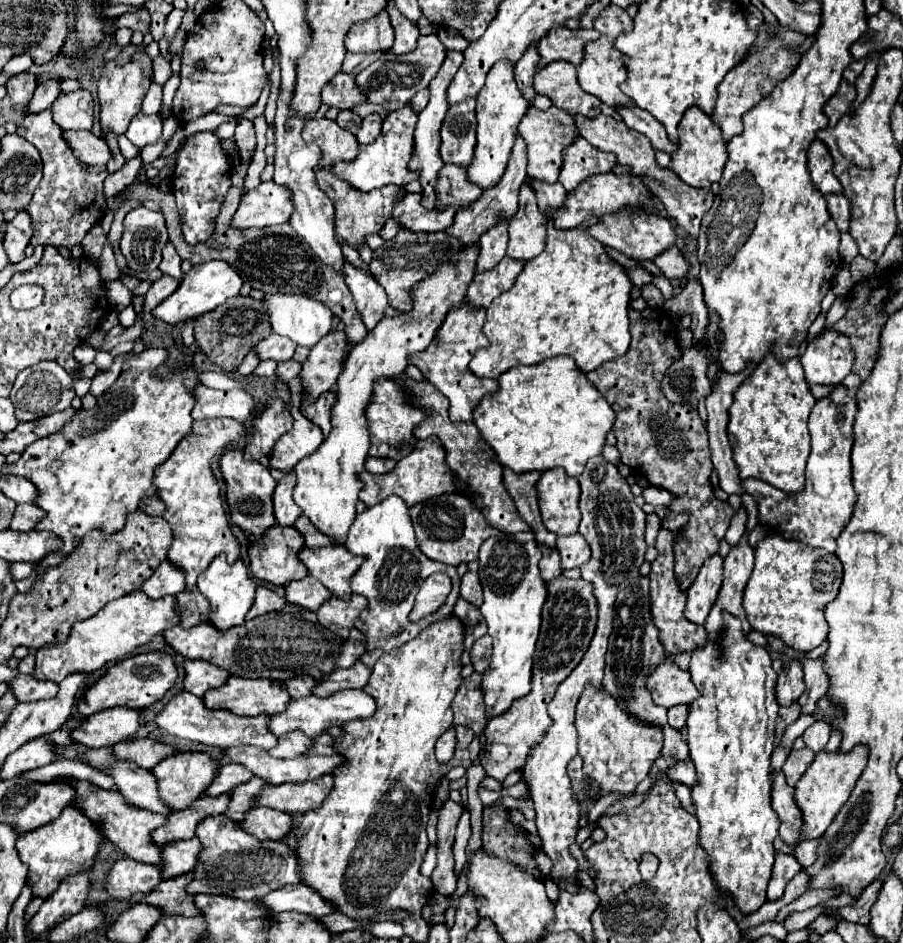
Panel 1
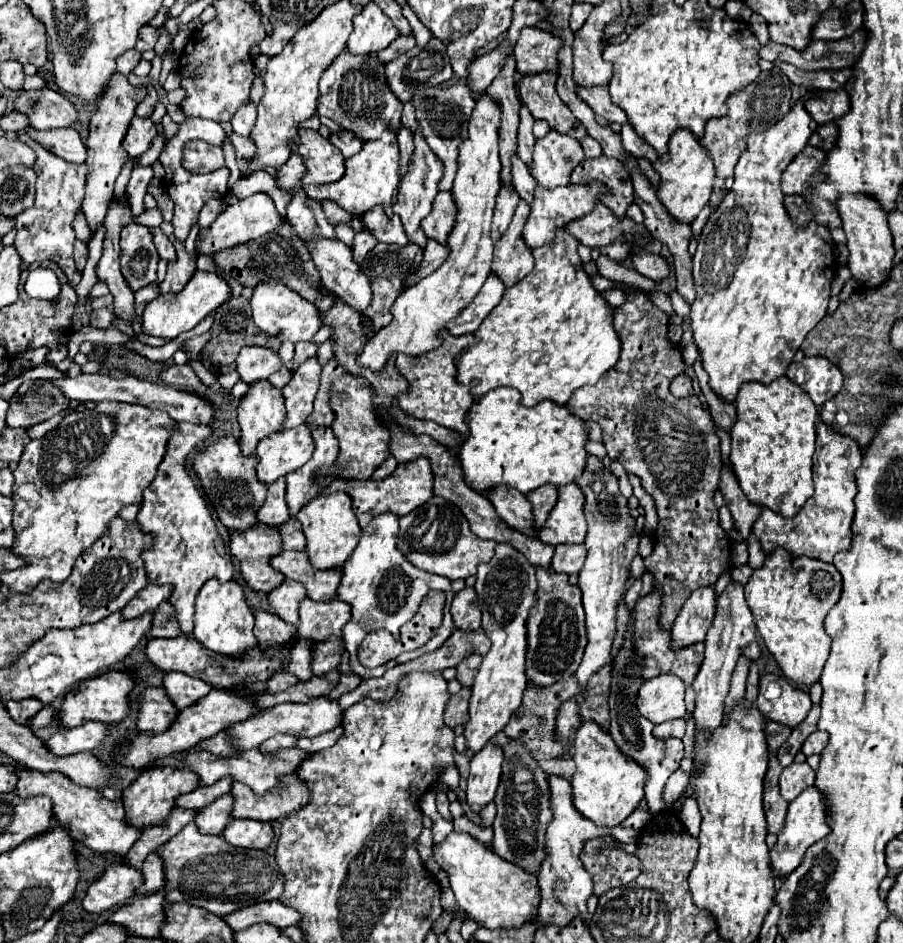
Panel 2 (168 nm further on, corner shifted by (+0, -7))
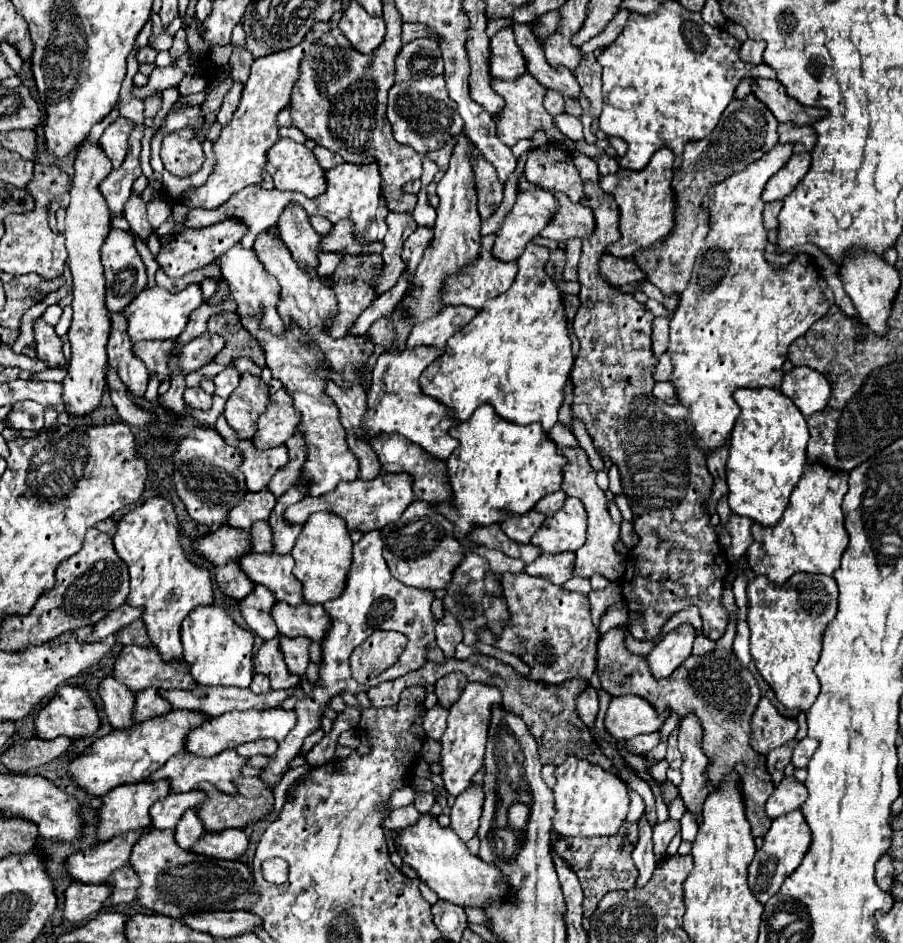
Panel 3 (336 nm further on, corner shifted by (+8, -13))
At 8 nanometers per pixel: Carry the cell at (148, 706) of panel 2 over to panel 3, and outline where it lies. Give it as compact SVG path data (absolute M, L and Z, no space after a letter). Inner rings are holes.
M108 676L100 684L100 694L104 702L104 712L108 720L118 730L130 730L136 726L134 722L134 698L136 694L120 684L116 678Z

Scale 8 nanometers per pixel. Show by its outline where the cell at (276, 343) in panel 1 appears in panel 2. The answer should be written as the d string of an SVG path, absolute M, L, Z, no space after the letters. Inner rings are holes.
M246 346L236 358L236 372L242 382L258 382L274 374L282 366L276 352L260 346Z

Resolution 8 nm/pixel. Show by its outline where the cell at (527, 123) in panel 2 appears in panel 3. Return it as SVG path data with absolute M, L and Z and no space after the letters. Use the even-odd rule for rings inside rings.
M522 172L520 174L520 194L516 198L516 204L512 206L510 214L506 216L504 224L500 226L500 230L496 230L496 244L494 244L494 256L504 260L504 262L510 262L510 260L518 260L518 256L522 256L522 252L526 250L526 244L536 238L542 228L546 228L546 224L552 220L552 216L558 212L558 200L552 192L548 190L542 190L534 184L528 182L526 174Z

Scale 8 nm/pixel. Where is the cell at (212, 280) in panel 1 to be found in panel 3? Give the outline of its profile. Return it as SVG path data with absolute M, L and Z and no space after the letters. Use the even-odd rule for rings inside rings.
M190 284L182 292L170 294L168 290L162 290L154 286L152 290L140 292L128 306L126 306L126 318L128 318L128 336L132 342L140 340L176 340L182 330L188 324L190 314L204 304L200 284Z

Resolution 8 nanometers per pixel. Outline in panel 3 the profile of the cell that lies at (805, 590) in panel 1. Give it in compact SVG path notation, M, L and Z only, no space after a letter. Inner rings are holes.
M794 574L786 586L770 584L764 576L748 582L748 614L750 626L750 654L756 662L760 676L772 686L778 700L788 708L808 710L820 692L814 666L820 658L820 634L826 624L836 616L838 586L826 574Z

